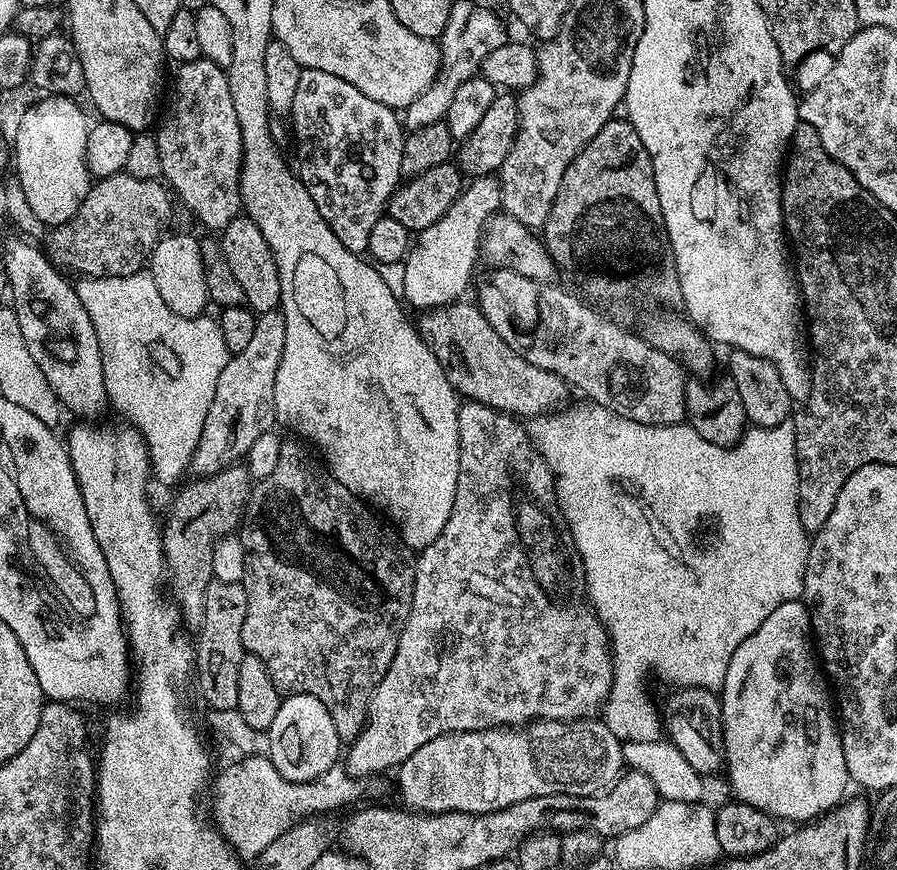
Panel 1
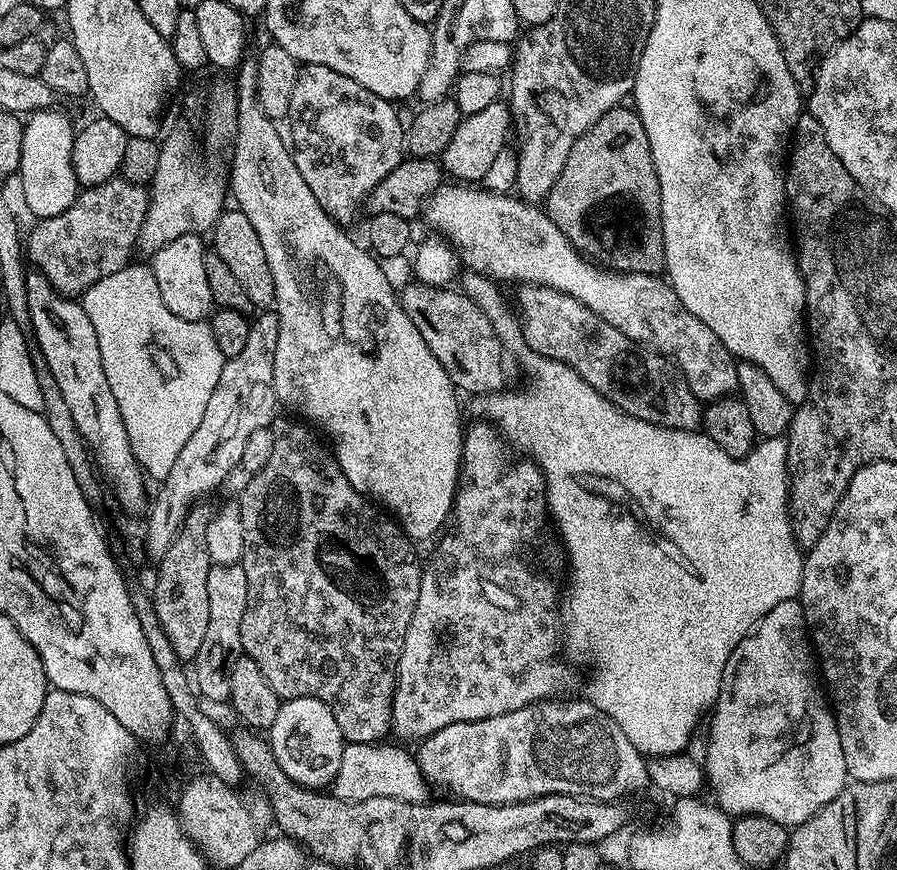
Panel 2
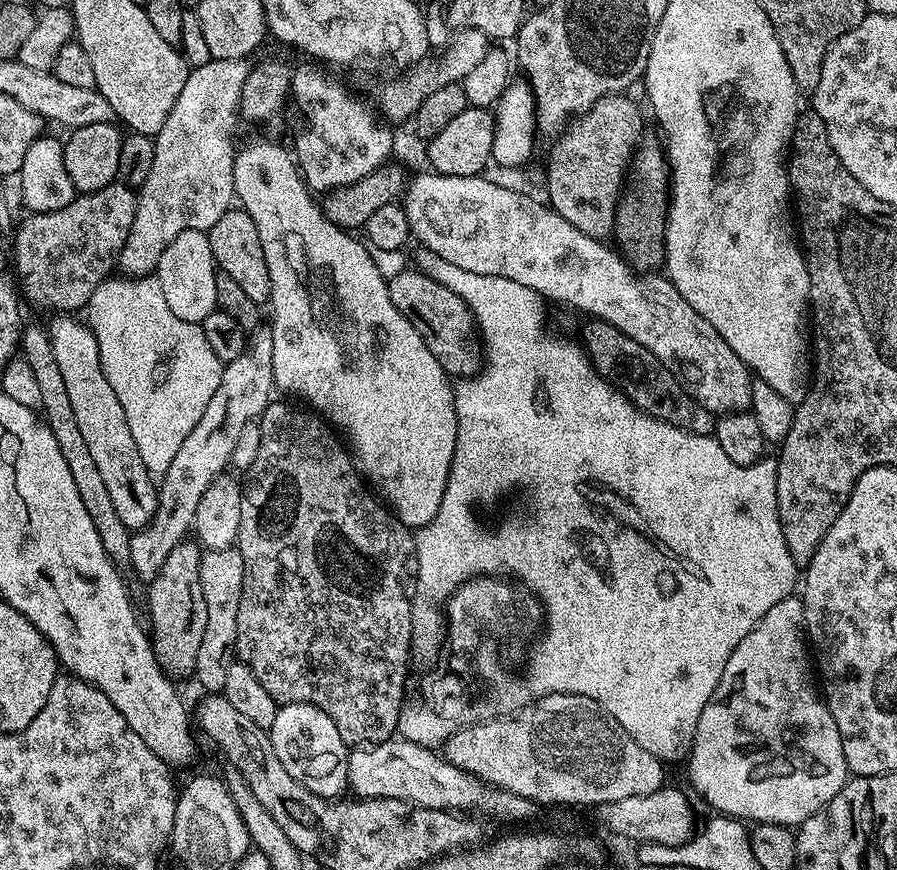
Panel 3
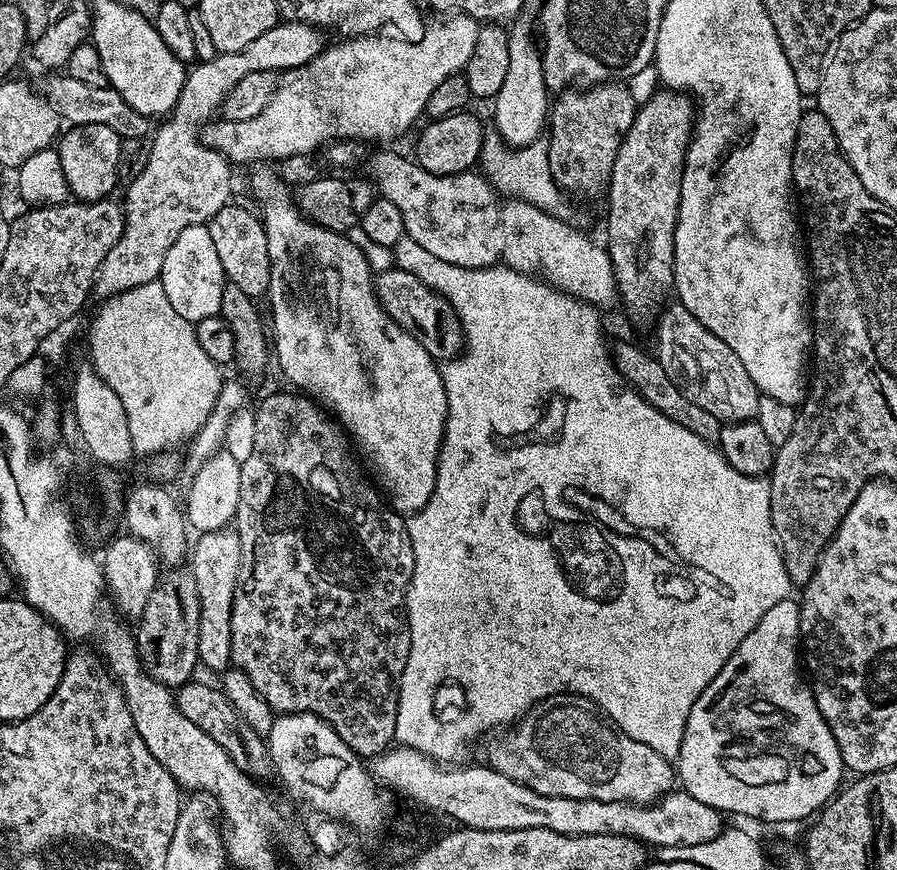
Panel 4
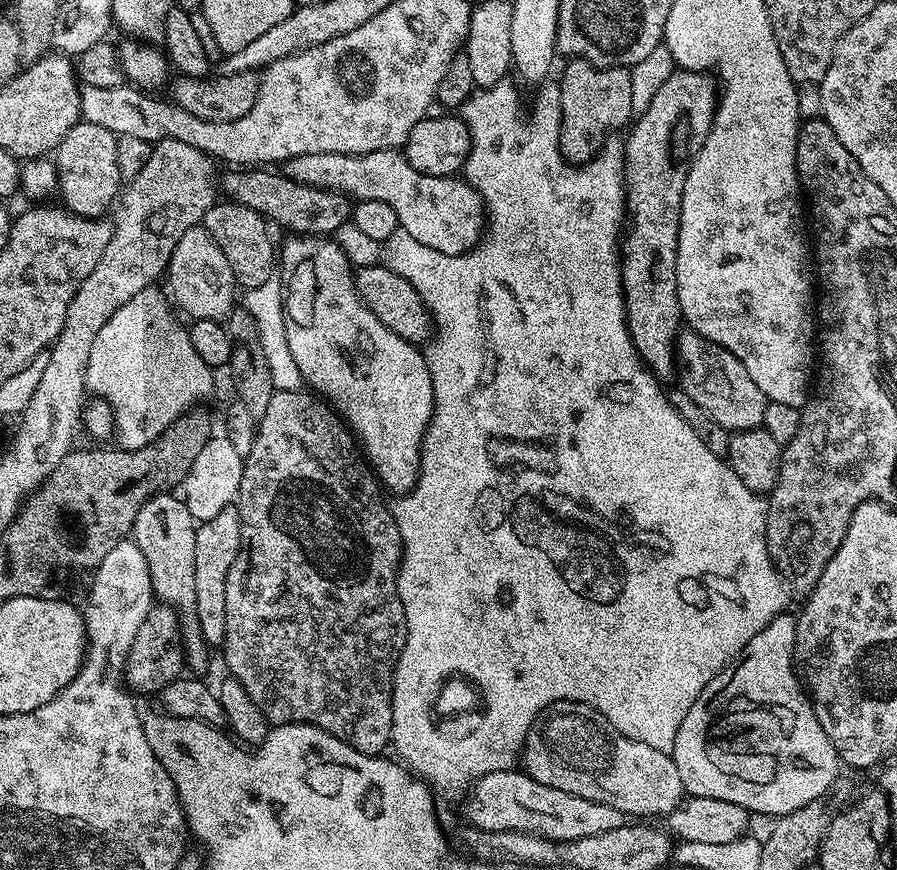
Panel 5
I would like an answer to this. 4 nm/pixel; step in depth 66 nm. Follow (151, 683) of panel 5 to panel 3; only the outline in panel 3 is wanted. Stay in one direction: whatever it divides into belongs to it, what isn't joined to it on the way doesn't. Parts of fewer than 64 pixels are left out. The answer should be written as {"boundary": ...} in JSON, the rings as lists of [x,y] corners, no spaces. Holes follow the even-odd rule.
{"boundary":[[[181,542],[170,550],[166,562],[162,562],[162,570],[150,581],[146,588],[146,605],[148,604],[148,620],[152,623],[150,628],[150,643],[156,661],[169,677],[191,677],[196,670],[198,662],[198,645],[202,643],[202,634],[206,634],[206,598],[202,598],[202,578],[200,577],[200,558],[202,548],[199,543]]]}

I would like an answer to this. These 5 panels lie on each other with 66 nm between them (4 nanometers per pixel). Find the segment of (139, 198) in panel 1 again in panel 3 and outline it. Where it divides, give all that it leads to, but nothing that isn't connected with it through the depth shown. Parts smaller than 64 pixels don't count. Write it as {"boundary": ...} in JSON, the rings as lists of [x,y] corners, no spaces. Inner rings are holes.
{"boundary":[[[113,182],[107,184],[102,190],[94,190],[78,194],[66,206],[62,206],[62,210],[50,210],[49,212],[33,212],[25,215],[25,220],[19,221],[18,227],[15,229],[14,237],[16,241],[12,244],[12,260],[16,263],[16,268],[20,272],[24,272],[24,292],[37,304],[40,308],[53,308],[56,314],[72,314],[77,310],[83,309],[87,305],[90,294],[94,294],[96,287],[103,281],[109,279],[113,275],[114,269],[117,267],[120,251],[122,246],[126,246],[126,238],[130,234],[130,226],[134,226],[134,214],[136,213],[137,193],[133,189],[127,188],[125,184]]]}

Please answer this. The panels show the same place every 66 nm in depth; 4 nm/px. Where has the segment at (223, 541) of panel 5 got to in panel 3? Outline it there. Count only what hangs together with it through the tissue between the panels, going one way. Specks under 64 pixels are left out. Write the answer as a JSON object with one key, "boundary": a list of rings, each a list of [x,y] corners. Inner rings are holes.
{"boundary":[[[239,547],[226,550],[207,549],[200,558],[202,598],[206,598],[206,634],[198,645],[198,662],[194,680],[204,687],[208,694],[223,693],[226,677],[232,664],[237,663],[236,643],[238,642],[238,606],[242,602],[244,585],[244,559]]]}

